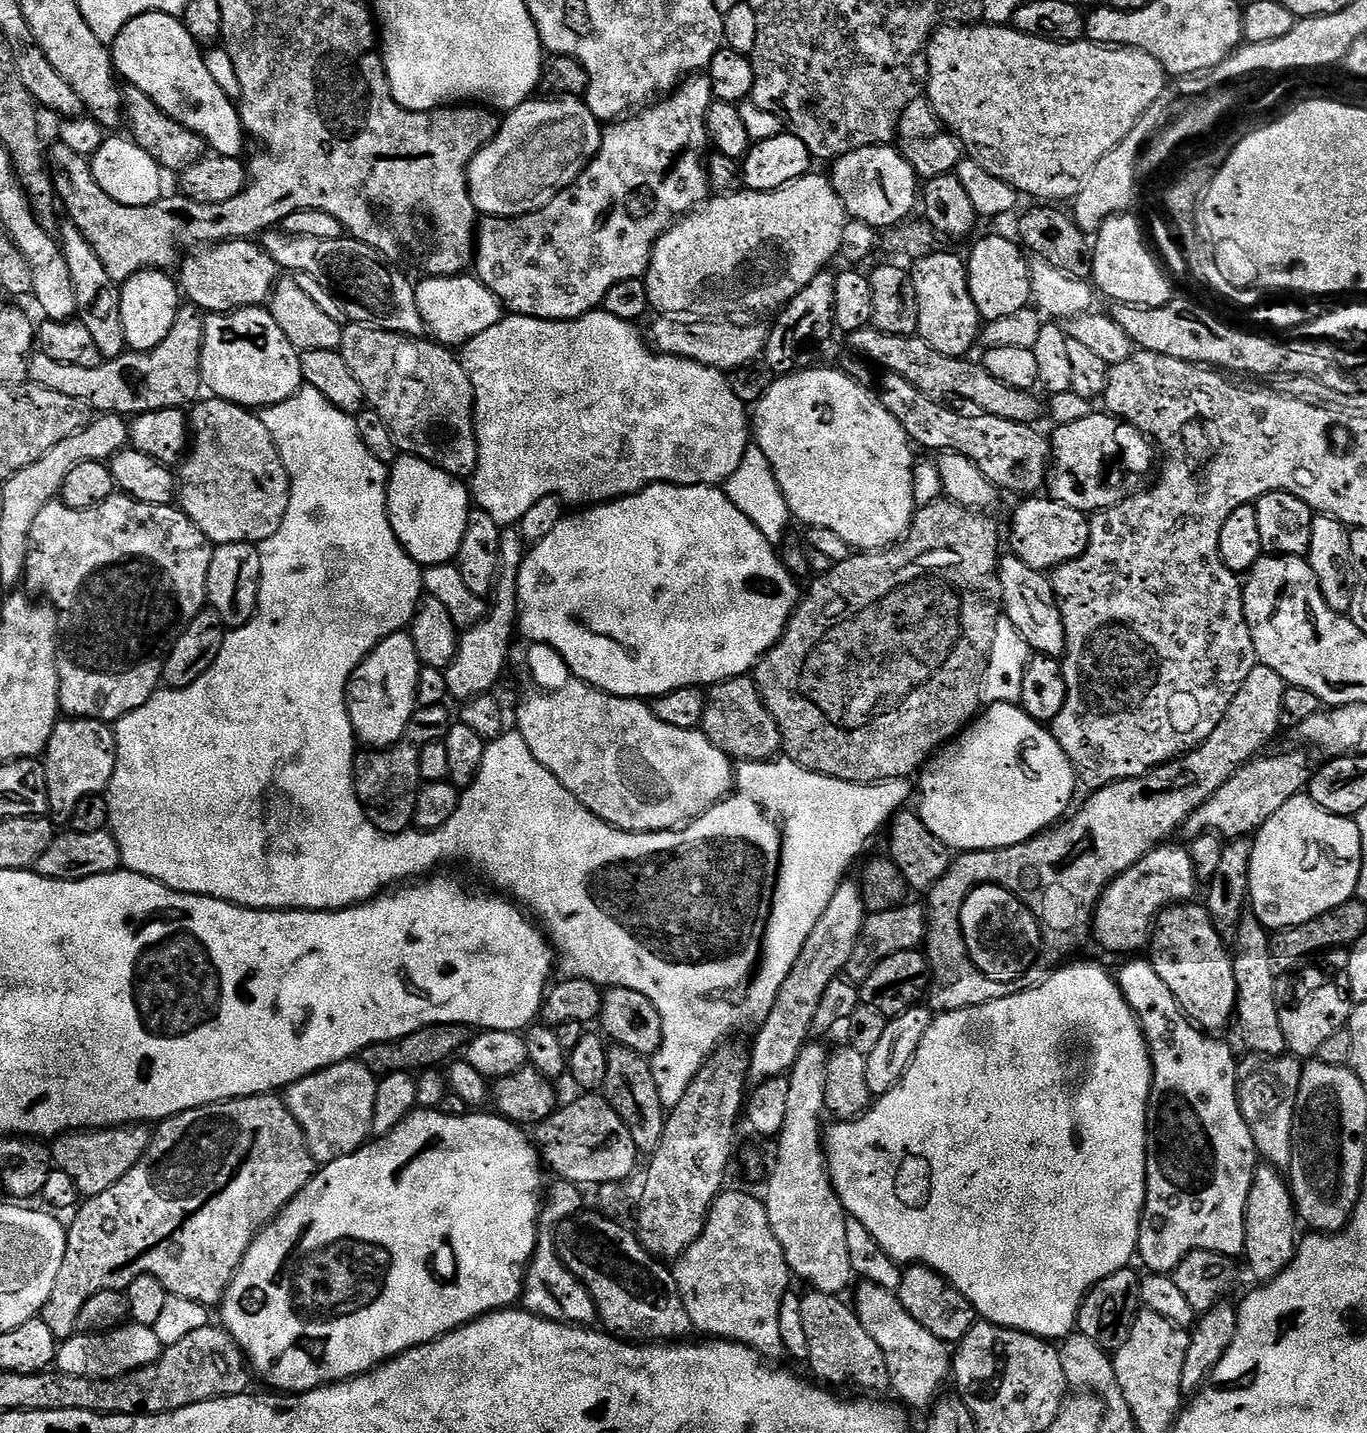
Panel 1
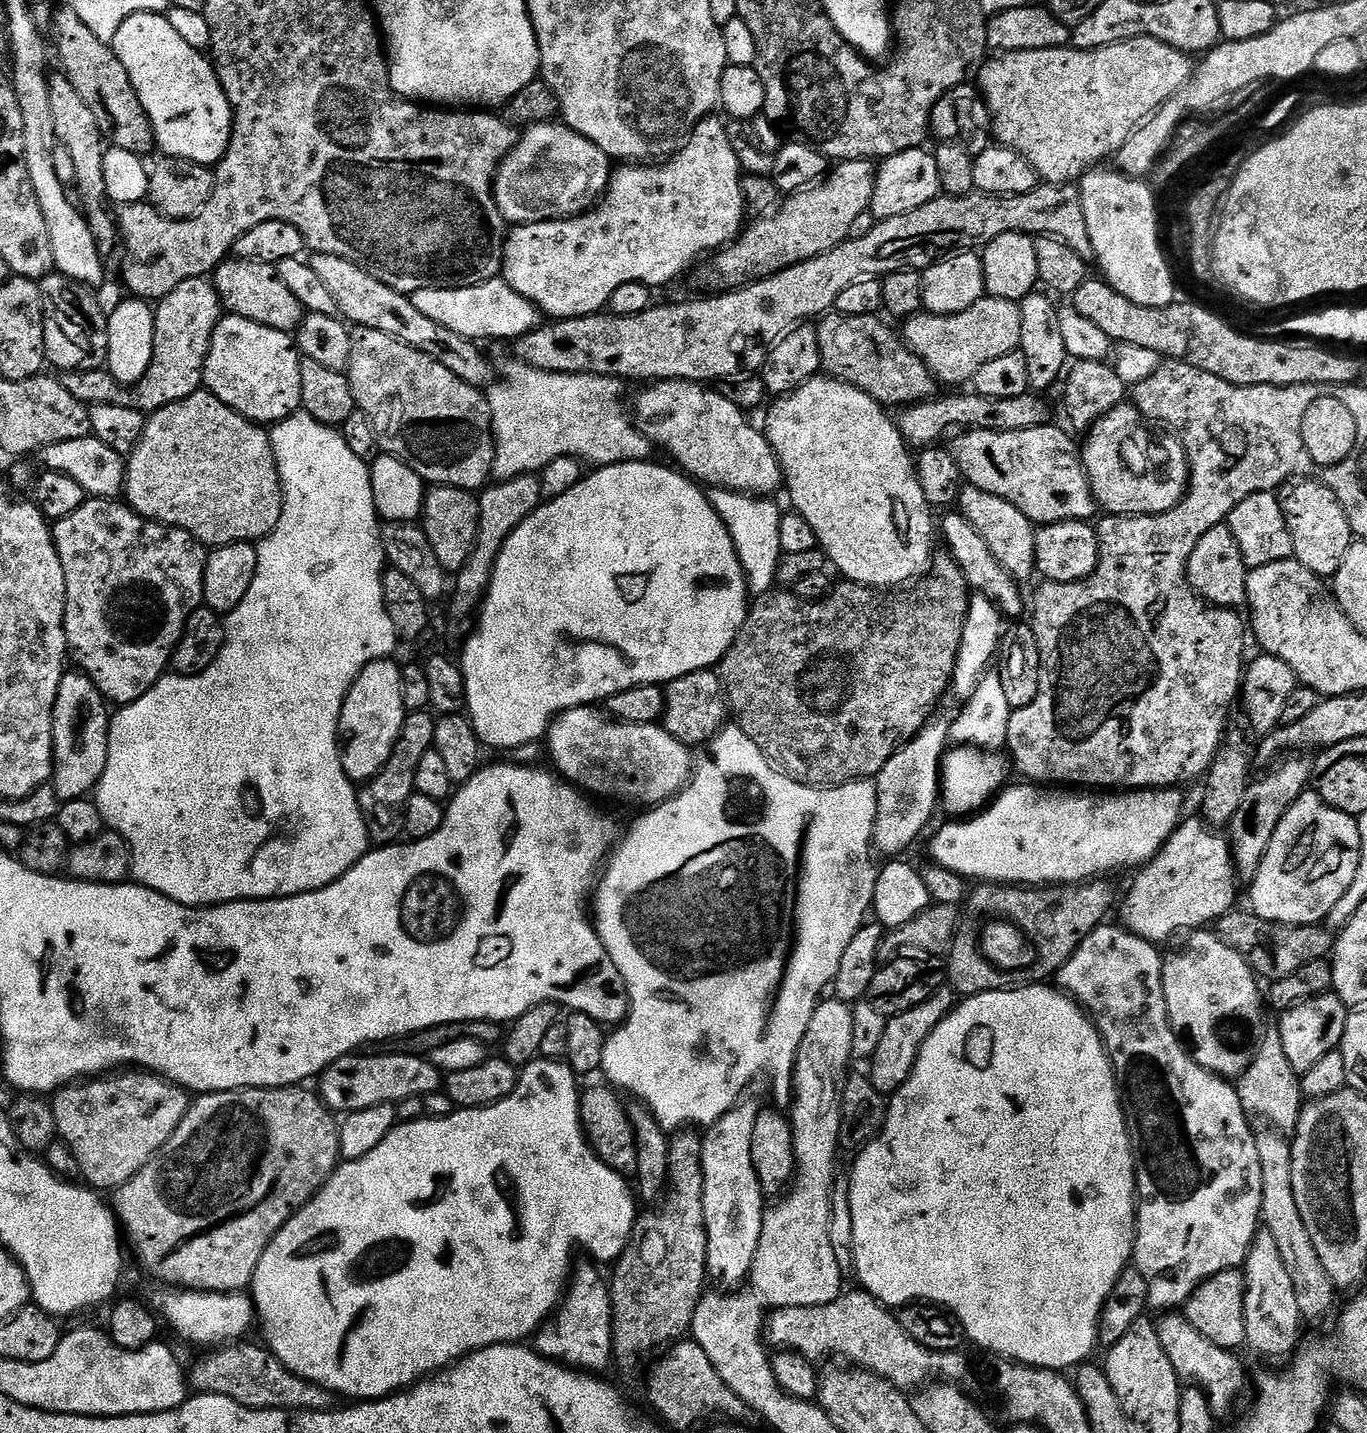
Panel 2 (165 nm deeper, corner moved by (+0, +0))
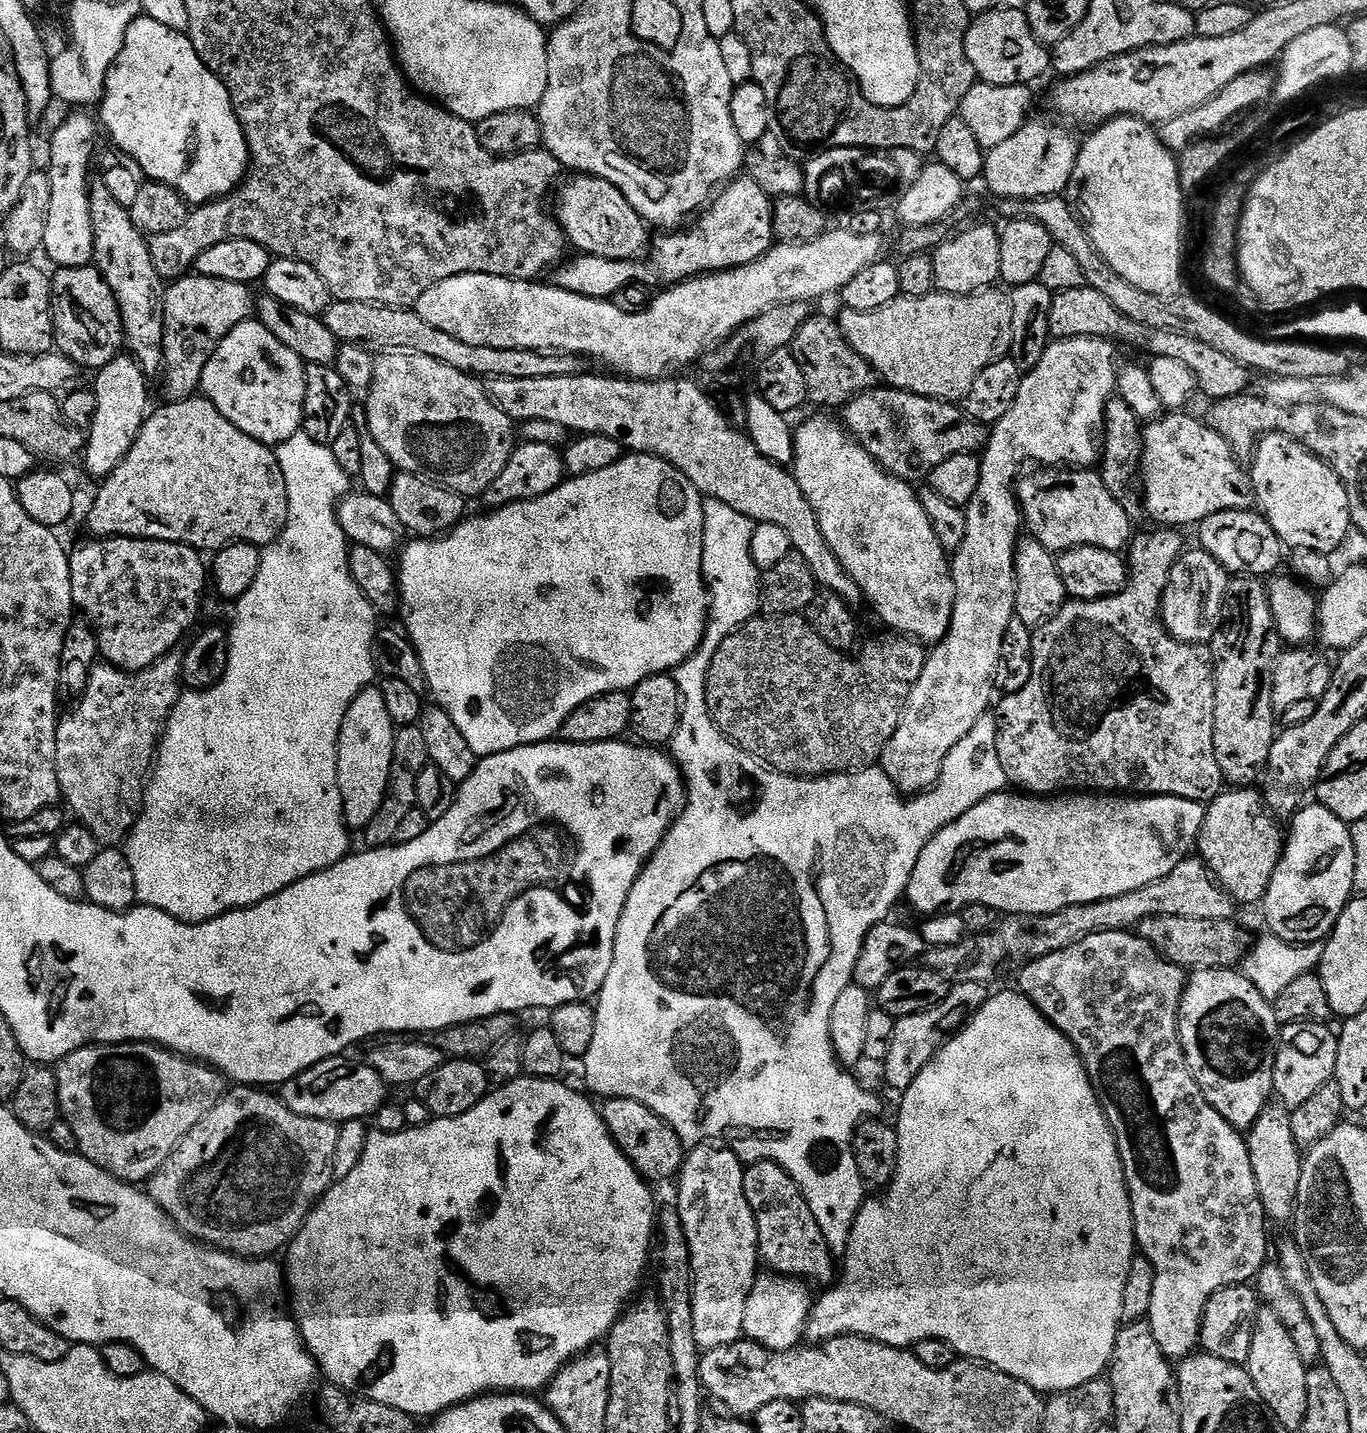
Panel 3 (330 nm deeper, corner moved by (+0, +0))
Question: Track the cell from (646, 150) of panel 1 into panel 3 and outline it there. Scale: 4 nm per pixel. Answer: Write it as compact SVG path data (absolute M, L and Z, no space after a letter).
M746 174L741 175L720 189L715 199L699 213L696 225L693 223L687 230L672 230L667 234L657 235L660 237L657 240L655 237L650 244L652 264L576 254L573 255L573 260L565 259L555 269L555 287L582 294L586 298L607 300L627 284L671 286L679 284L681 280L691 280L694 276L743 268L745 264L762 258L762 254L772 248L773 203L773 197L768 196L766 190L758 186L758 182L754 182Z

